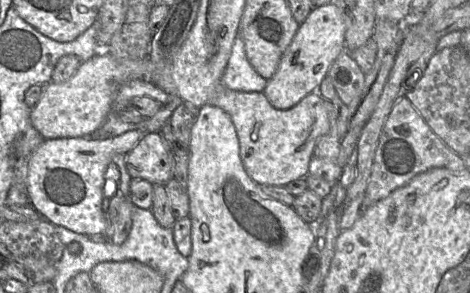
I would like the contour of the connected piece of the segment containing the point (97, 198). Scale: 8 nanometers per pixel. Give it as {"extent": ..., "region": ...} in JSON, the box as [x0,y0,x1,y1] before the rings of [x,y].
{"extent":[25,129,145,235],"region":[[[135,129],[115,137],[45,139],[33,153],[25,190],[30,204],[54,225],[76,233],[103,235],[106,219],[102,209],[105,173],[115,154],[127,154],[145,133]]]}

